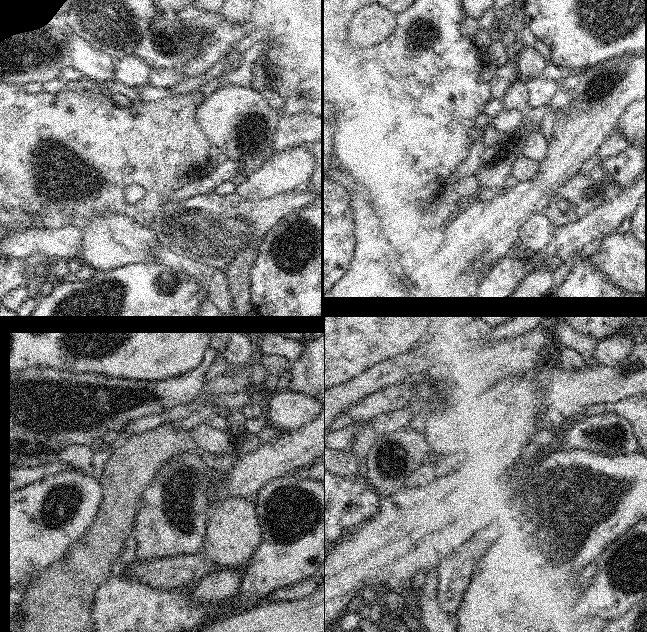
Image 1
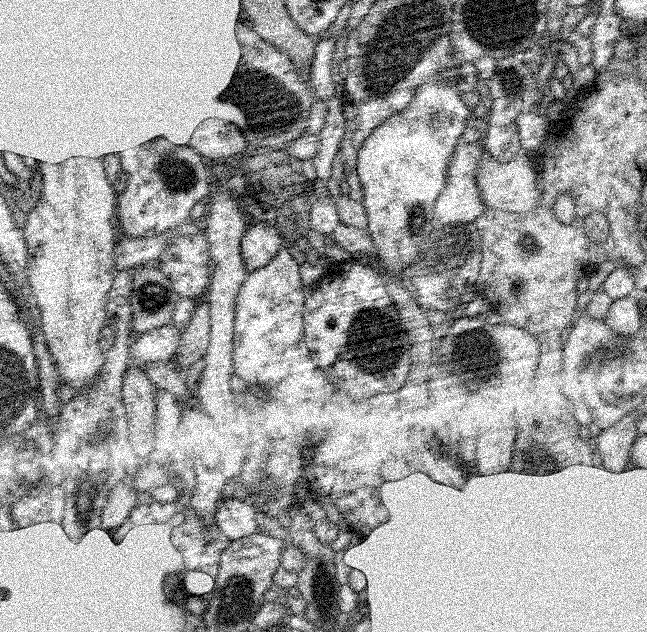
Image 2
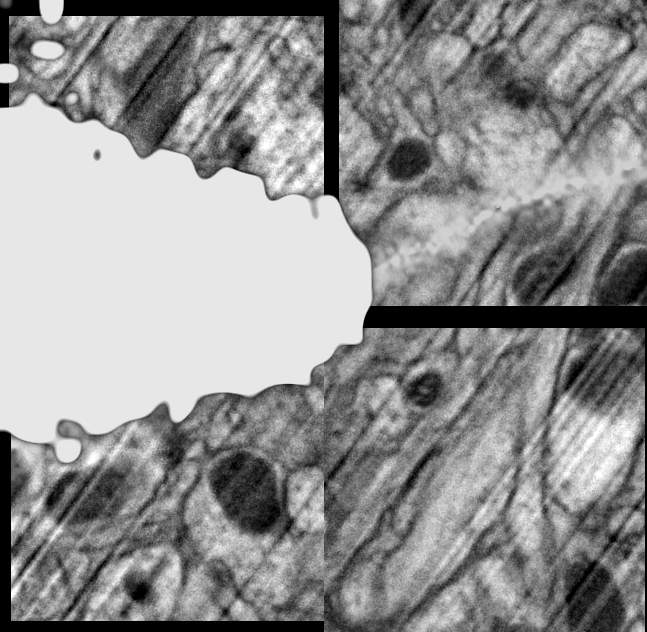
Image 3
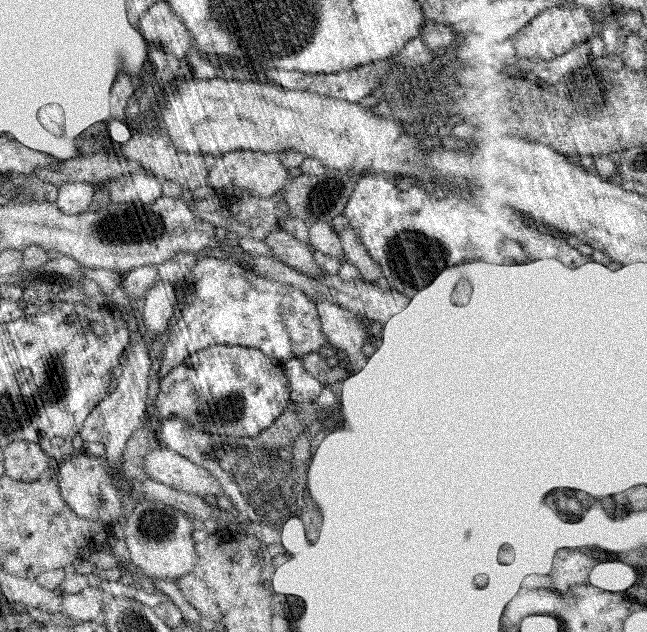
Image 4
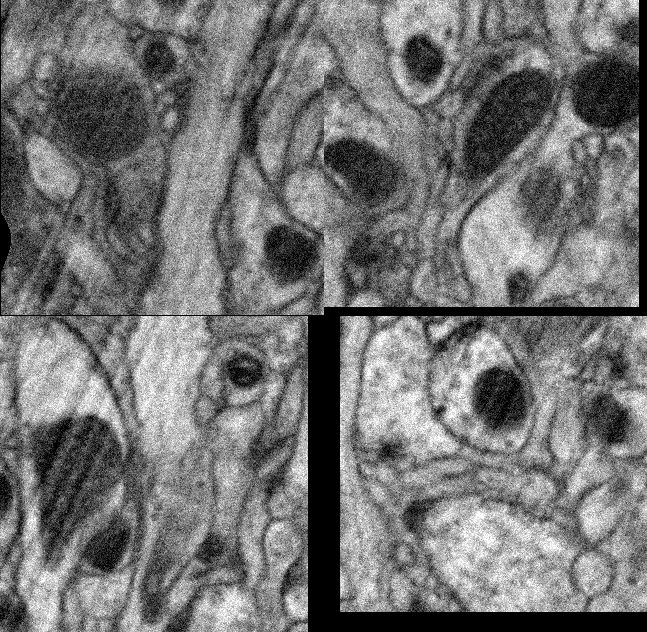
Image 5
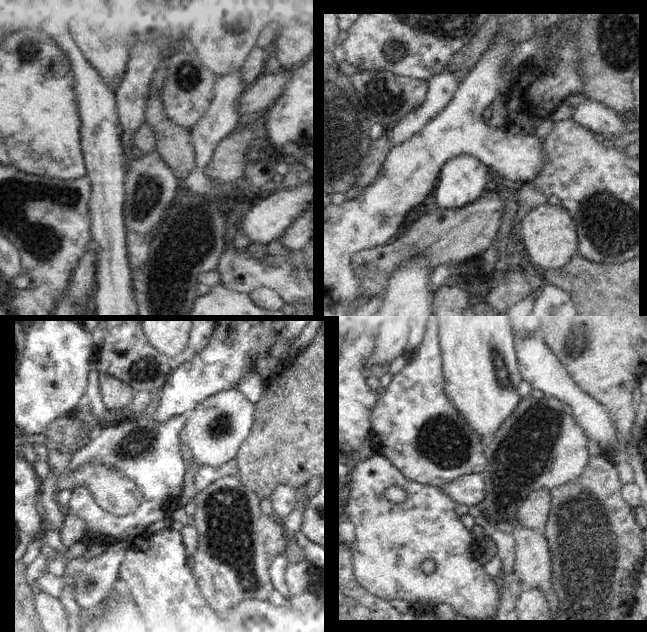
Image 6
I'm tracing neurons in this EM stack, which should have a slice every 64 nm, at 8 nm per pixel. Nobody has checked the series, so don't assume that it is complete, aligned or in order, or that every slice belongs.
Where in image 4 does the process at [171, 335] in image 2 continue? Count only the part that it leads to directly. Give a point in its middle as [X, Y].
[260, 175]

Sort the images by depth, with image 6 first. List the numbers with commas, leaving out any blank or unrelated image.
6, 3, 2, 5, 1, 4

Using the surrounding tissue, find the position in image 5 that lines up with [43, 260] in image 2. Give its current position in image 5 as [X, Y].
[137, 333]

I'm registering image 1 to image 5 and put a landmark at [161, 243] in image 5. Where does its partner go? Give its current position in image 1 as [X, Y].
[346, 610]

